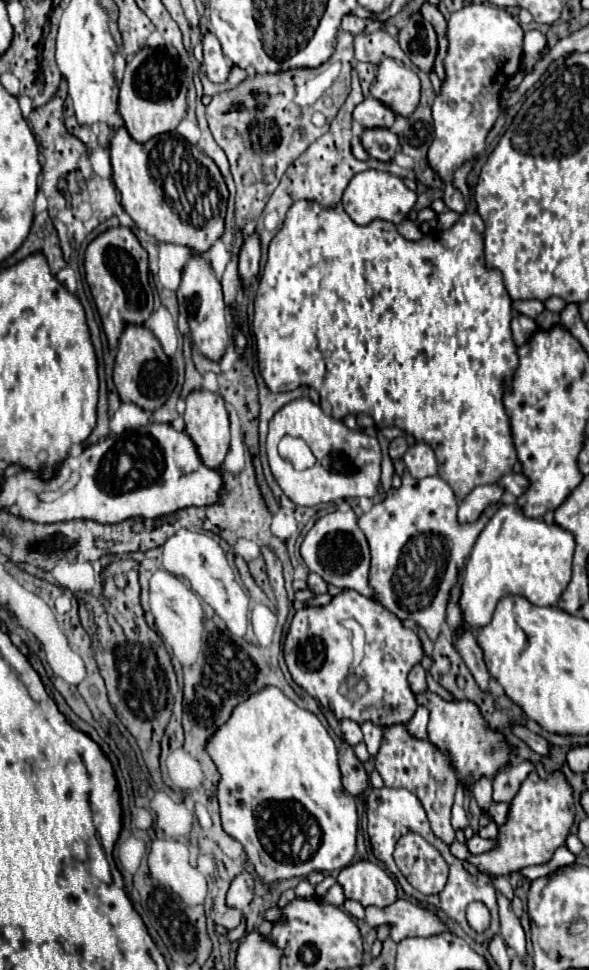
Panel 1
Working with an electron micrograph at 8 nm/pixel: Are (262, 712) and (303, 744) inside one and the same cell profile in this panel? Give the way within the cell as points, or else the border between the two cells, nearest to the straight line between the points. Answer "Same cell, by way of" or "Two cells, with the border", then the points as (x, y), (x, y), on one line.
Same cell, by way of (287, 726)

